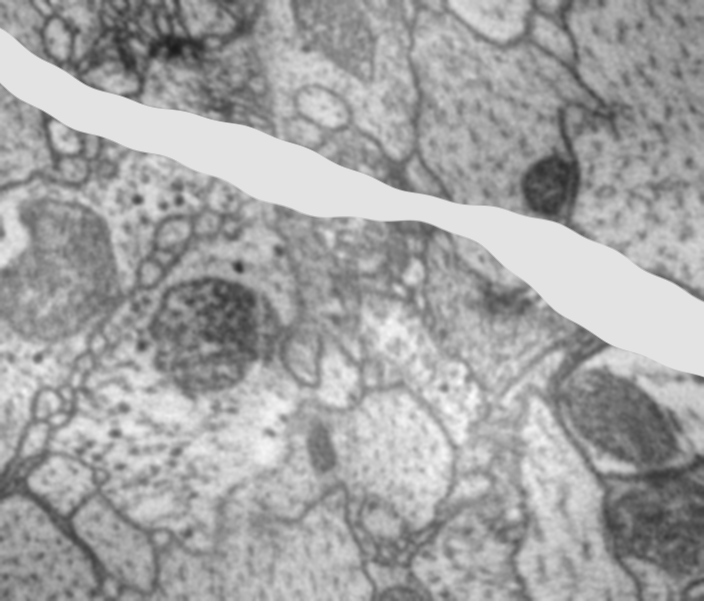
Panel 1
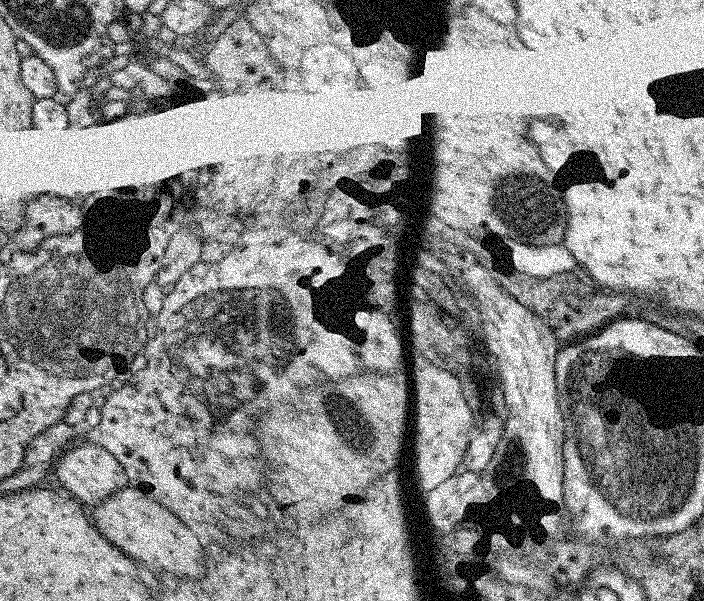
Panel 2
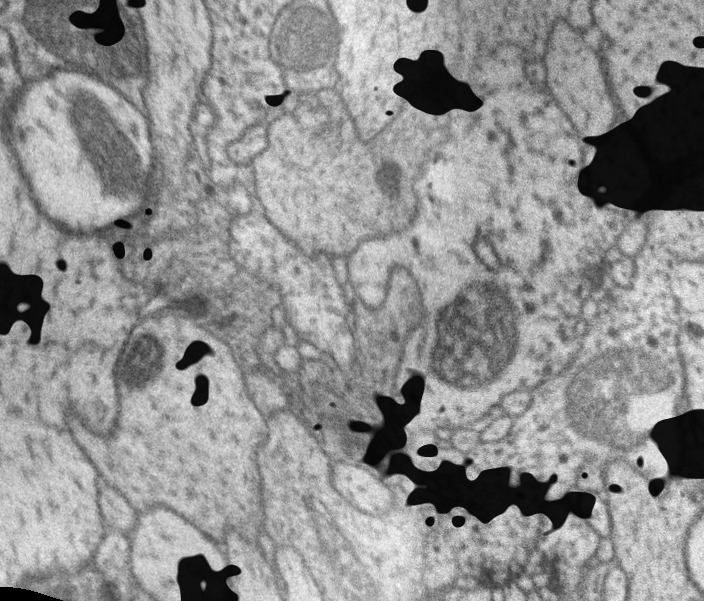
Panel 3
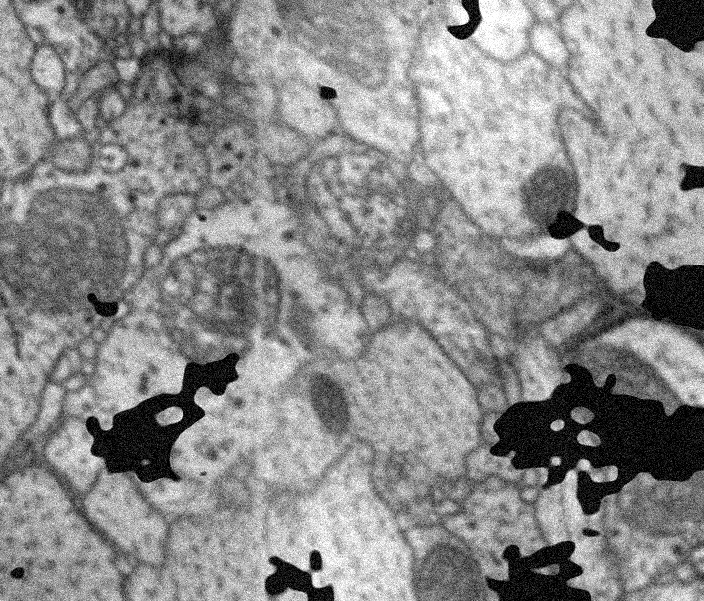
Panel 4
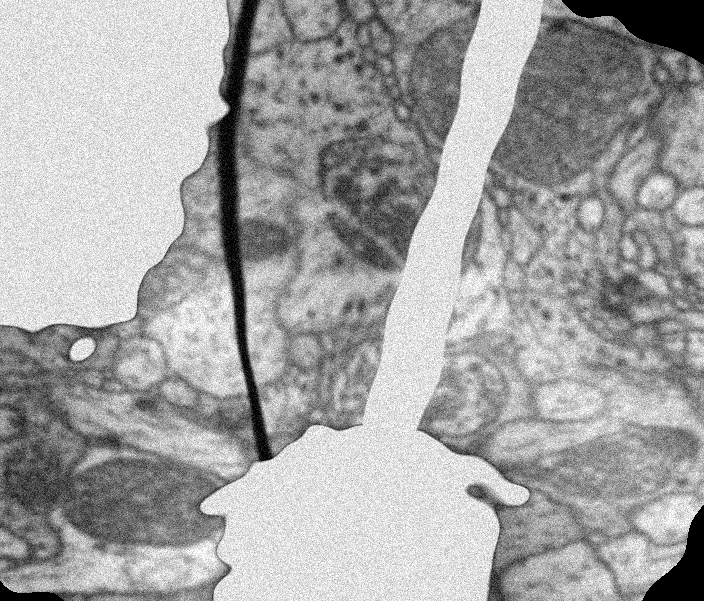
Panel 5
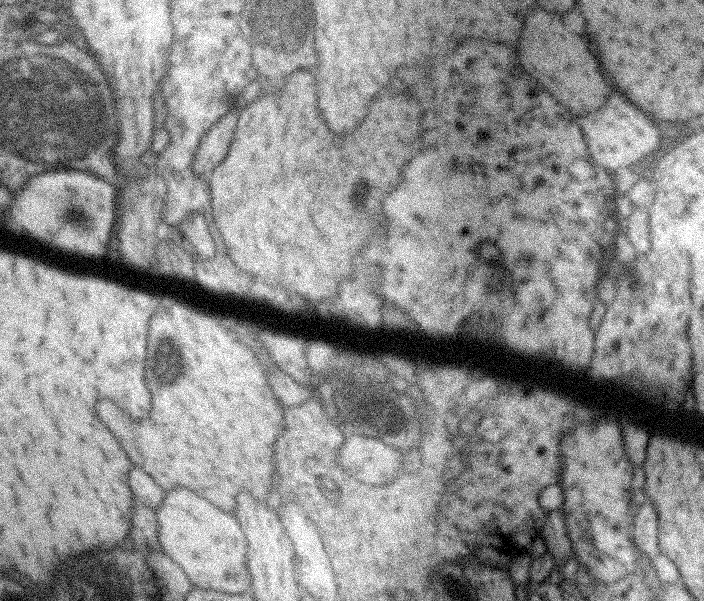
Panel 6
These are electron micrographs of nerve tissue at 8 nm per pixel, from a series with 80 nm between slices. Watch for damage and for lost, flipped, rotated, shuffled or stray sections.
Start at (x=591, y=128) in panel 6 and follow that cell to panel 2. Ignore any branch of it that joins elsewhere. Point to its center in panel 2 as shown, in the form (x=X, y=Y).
(x=90, y=471)

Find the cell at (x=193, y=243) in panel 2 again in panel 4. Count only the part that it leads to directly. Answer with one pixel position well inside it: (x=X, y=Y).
(x=172, y=210)

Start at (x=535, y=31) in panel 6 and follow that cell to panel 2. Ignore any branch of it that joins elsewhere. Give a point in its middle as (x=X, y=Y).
(x=142, y=527)

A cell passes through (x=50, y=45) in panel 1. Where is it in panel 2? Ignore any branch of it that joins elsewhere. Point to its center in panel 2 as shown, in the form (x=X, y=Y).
(x=36, y=76)

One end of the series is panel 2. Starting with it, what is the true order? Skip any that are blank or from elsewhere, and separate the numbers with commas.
2, 5, 4, 1, 3, 6

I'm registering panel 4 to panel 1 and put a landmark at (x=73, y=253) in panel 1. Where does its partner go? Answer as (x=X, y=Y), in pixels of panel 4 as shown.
(x=84, y=238)

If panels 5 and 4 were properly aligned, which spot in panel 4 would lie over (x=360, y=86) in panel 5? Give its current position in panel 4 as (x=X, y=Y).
(x=120, y=360)

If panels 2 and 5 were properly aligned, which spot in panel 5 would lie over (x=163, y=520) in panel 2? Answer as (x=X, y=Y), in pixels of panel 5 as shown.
(x=264, y=43)

